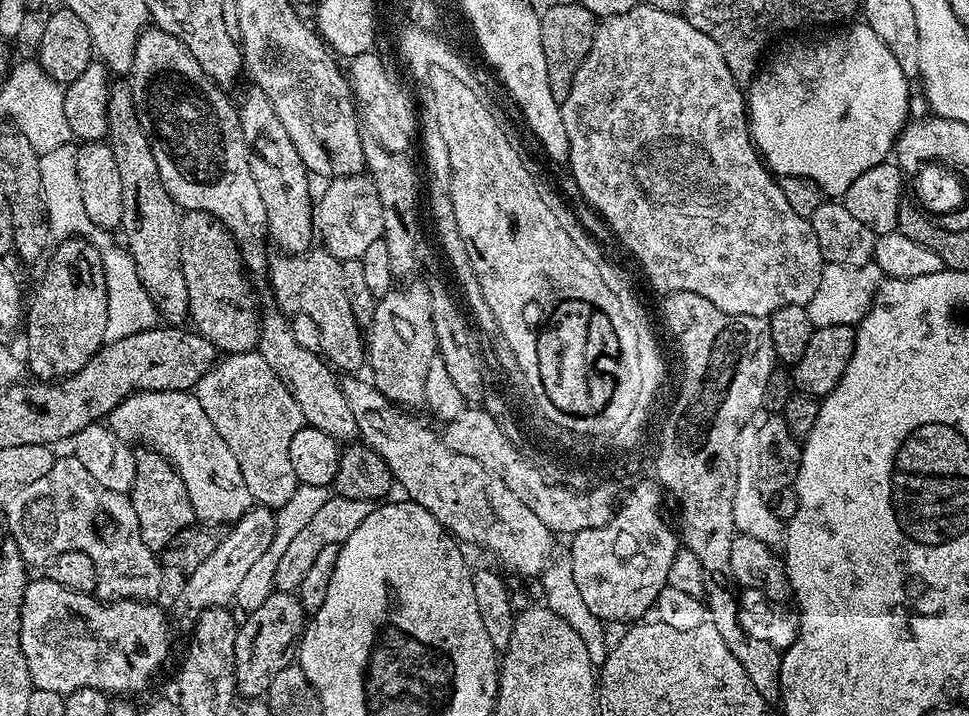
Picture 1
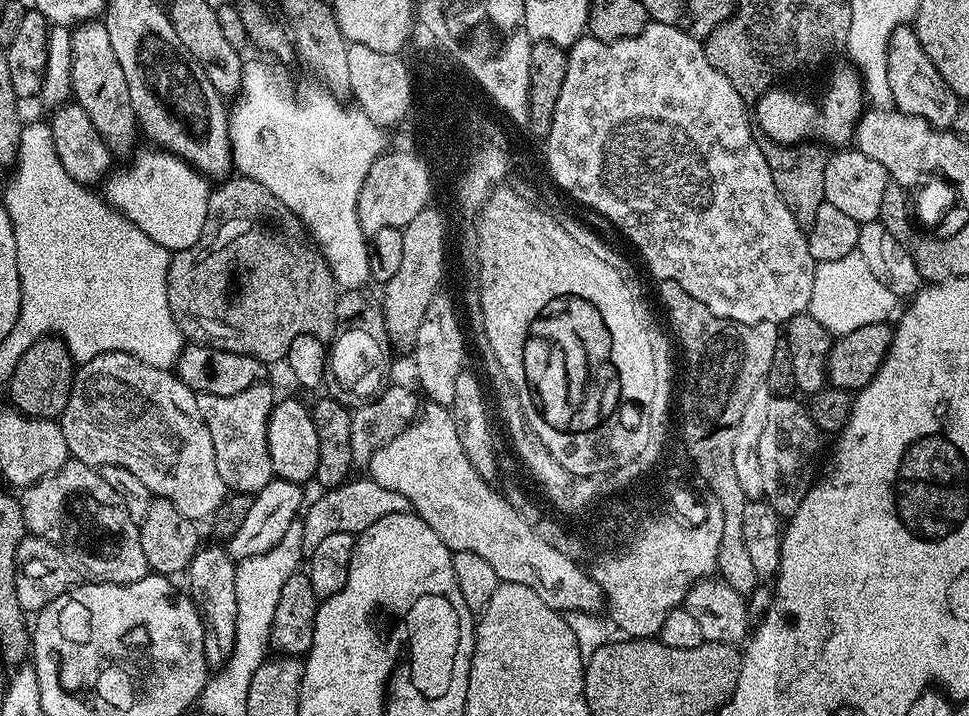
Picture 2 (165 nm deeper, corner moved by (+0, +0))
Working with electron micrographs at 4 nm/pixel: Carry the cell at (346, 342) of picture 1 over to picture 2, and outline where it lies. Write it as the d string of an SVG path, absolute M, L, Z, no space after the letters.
M237 175L233 178L225 179L223 182L211 189L208 198L208 213L202 226L202 234L194 246L190 246L181 252L172 253L172 261L168 263L168 301L170 302L170 314L174 322L178 322L178 330L191 343L205 344L211 348L221 348L234 354L246 354L250 358L258 358L261 364L271 366L275 360L283 361L290 350L290 342L298 338L298 334L310 334L314 338L325 342L331 341L336 335L336 297L338 295L338 285L336 279L330 274L328 263L324 261L324 256L316 247L304 223L295 216L262 182L251 180L248 176Z

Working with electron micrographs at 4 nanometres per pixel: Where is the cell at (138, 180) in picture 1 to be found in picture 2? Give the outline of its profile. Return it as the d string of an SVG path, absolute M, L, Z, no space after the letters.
M100 18L85 20L75 25L71 33L72 96L75 103L80 104L86 114L90 114L90 122L94 122L94 130L98 130L109 152L131 153L138 137L136 115L130 102L130 90L126 87L126 74L122 74L122 65L114 55L114 45L110 42L110 34L106 34L104 21Z

